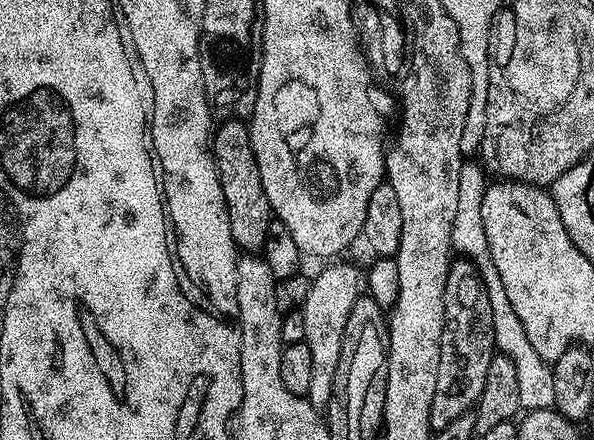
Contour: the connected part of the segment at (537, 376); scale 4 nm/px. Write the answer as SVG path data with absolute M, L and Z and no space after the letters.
M463 162L460 169L460 197L456 201L456 217L452 217L450 245L459 256L477 265L480 277L488 289L488 302L492 305L494 345L501 354L507 355L516 365L516 382L520 389L521 410L528 412L554 407L551 364L542 359L540 353L536 353L536 349L532 349L532 341L528 341L528 333L524 333L524 325L520 317L516 317L516 309L512 309L512 301L508 301L508 293L504 293L504 281L500 281L500 273L496 273L496 265L492 265L488 237L484 237L484 220L480 218L480 201L487 186L488 175L481 162Z

